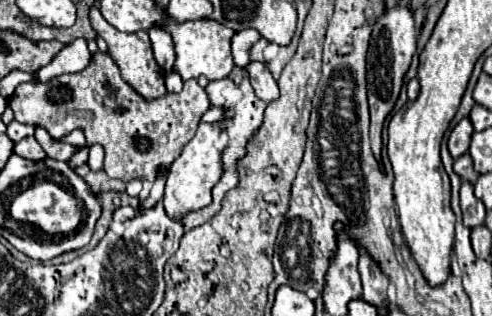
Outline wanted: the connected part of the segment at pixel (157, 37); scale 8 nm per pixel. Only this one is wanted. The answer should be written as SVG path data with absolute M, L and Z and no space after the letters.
M149 28L149 38L151 38L151 44L153 44L153 54L155 54L155 60L157 64L161 66L161 70L167 74L171 68L173 68L173 60L175 60L175 50L173 50L173 40L171 40L171 34L165 32L163 28Z

